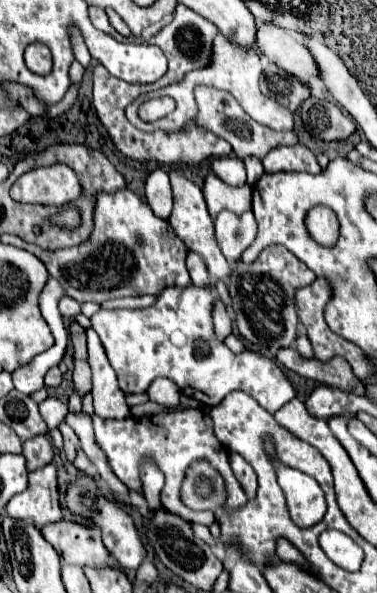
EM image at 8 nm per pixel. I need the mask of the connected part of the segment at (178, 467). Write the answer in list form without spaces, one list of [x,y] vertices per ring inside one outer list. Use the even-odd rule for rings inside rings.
[[[186,409],[182,413],[164,413],[162,411],[162,413],[150,415],[150,417],[126,417],[126,419],[118,419],[118,421],[116,419],[102,419],[102,417],[94,415],[92,423],[94,423],[96,445],[104,451],[104,455],[108,459],[108,465],[112,467],[114,475],[128,489],[142,493],[142,483],[140,483],[140,475],[138,475],[140,463],[150,459],[158,465],[158,469],[166,477],[164,489],[160,491],[160,501],[162,501],[162,507],[166,507],[166,511],[170,511],[172,515],[178,515],[178,517],[186,519],[188,523],[202,523],[202,525],[210,527],[210,523],[206,523],[206,511],[194,513],[188,507],[184,507],[180,497],[178,497],[180,495],[180,485],[182,485],[182,479],[184,479],[184,471],[196,459],[208,459],[218,469],[221,477],[224,477],[226,489],[228,489],[228,505],[232,509],[238,509],[248,501],[240,483],[232,475],[232,469],[230,469],[228,461],[228,451],[221,443],[216,441],[216,435],[212,431],[212,419],[204,411],[200,411],[200,409]]]

